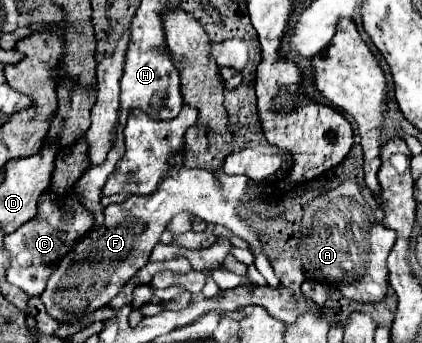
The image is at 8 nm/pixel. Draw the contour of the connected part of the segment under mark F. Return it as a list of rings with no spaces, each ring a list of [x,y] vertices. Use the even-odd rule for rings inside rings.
[[[181,168],[179,176],[165,178],[159,188],[149,196],[131,196],[121,204],[111,204],[105,208],[105,222],[95,226],[85,234],[73,250],[61,260],[55,274],[49,278],[41,300],[47,308],[47,314],[59,324],[71,324],[77,318],[85,318],[95,310],[107,306],[119,290],[129,282],[129,278],[147,264],[153,246],[159,242],[159,236],[165,232],[167,222],[179,212],[191,212],[207,224],[227,226],[233,234],[249,242],[251,252],[255,254],[254,265],[265,276],[269,286],[279,286],[279,280],[271,270],[271,265],[262,252],[262,245],[255,232],[247,228],[245,220],[239,218],[239,206],[245,194],[249,178],[247,176],[227,176],[225,172],[209,170],[189,170]]]

